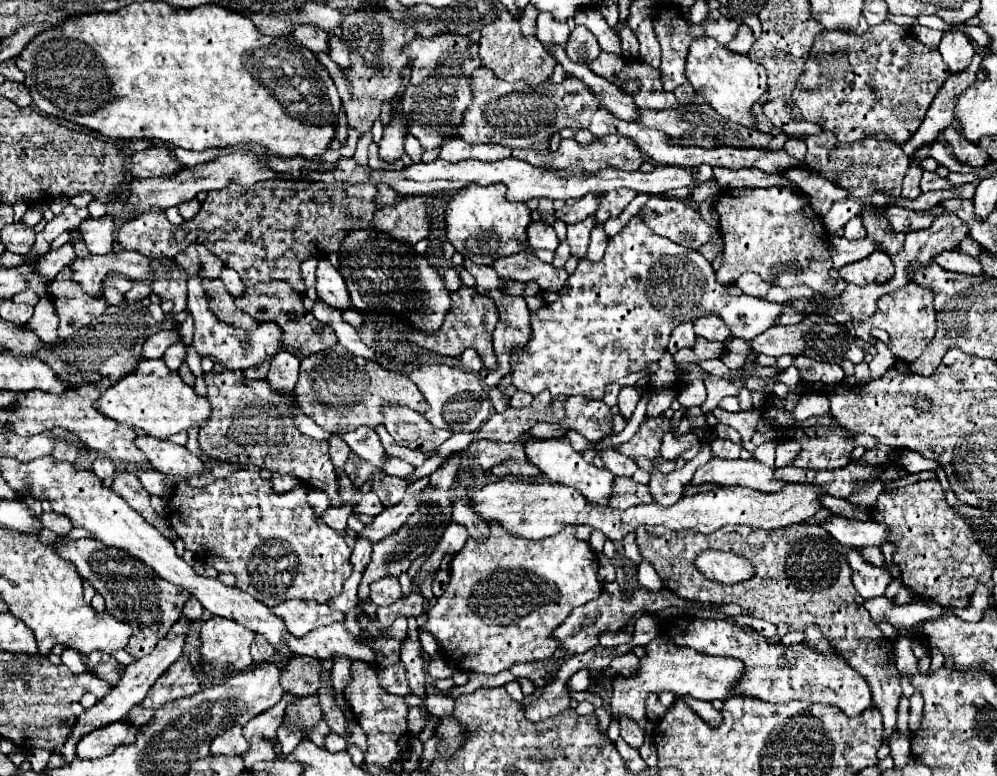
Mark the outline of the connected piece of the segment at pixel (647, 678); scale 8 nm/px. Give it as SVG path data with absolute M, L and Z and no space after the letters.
M656 636L646 646L646 656L640 660L638 674L632 678L614 676L614 690L612 690L612 720L620 720L620 716L632 718L645 738L651 734L646 730L646 696L650 692L674 692L676 696L690 694L698 700L726 700L734 696L734 686L742 680L746 666L732 656L708 656L698 654L696 650L690 650L686 646L674 646L666 636Z

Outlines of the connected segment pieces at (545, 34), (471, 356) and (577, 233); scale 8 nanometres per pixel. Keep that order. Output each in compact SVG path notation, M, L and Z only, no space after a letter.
M548 12L538 14L538 30L536 36L540 42L544 42L546 48L550 46L562 46L566 48L568 36L570 36L570 28L566 24L556 22Z
M466 350L466 352L460 356L460 362L462 362L464 370L470 370L470 372L482 370L482 360L478 358L478 354L474 354L474 350Z
M588 216L586 220L582 222L574 222L574 224L568 224L568 234L566 234L566 240L570 244L570 250L572 250L572 256L574 258L584 258L586 256L586 248L588 248L588 242L590 242L590 232L596 228L596 218L594 216Z

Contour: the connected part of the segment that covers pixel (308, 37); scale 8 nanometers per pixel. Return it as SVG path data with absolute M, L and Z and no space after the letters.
M306 24L306 26L298 26L298 30L294 30L292 34L296 38L298 44L310 48L312 52L324 52L330 54L330 42L328 42L328 32L324 32L322 28L314 26L314 24Z

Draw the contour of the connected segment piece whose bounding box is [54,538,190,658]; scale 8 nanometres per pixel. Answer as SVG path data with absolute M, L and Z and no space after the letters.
M60 538L56 540L54 548L62 558L70 560L78 568L80 576L104 596L106 608L114 610L116 618L122 618L122 622L130 622L134 634L126 650L134 658L142 658L150 654L150 650L154 650L154 646L168 634L172 624L180 618L182 606L190 598L190 592L186 588L158 578L148 566L142 566L142 562L138 562L136 558L122 554L122 550L110 550L94 538L82 538L72 542Z

